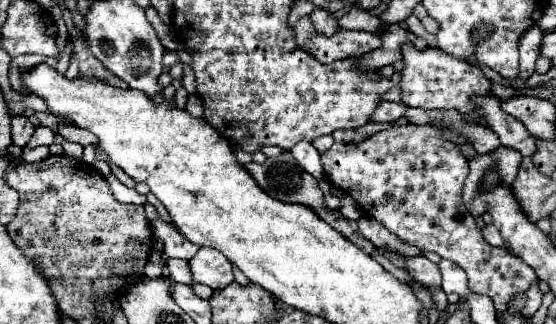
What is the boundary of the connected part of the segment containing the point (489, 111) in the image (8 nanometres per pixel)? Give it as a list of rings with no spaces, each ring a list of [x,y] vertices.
[[[477,98],[477,108],[493,128],[493,132],[501,138],[501,146],[519,150],[523,156],[531,156],[537,152],[537,140],[527,132],[527,128],[513,116],[501,110],[499,98]]]

